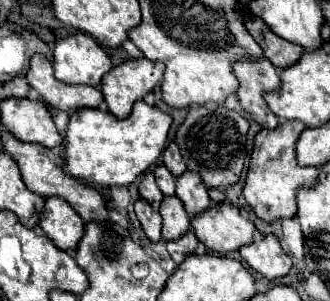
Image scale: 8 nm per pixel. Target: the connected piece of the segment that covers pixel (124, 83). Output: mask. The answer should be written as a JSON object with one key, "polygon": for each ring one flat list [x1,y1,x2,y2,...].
{"polygon":[[147,58,127,60,115,66,101,80,101,92,115,118,127,118,137,100,149,94,163,80,163,64]]}

